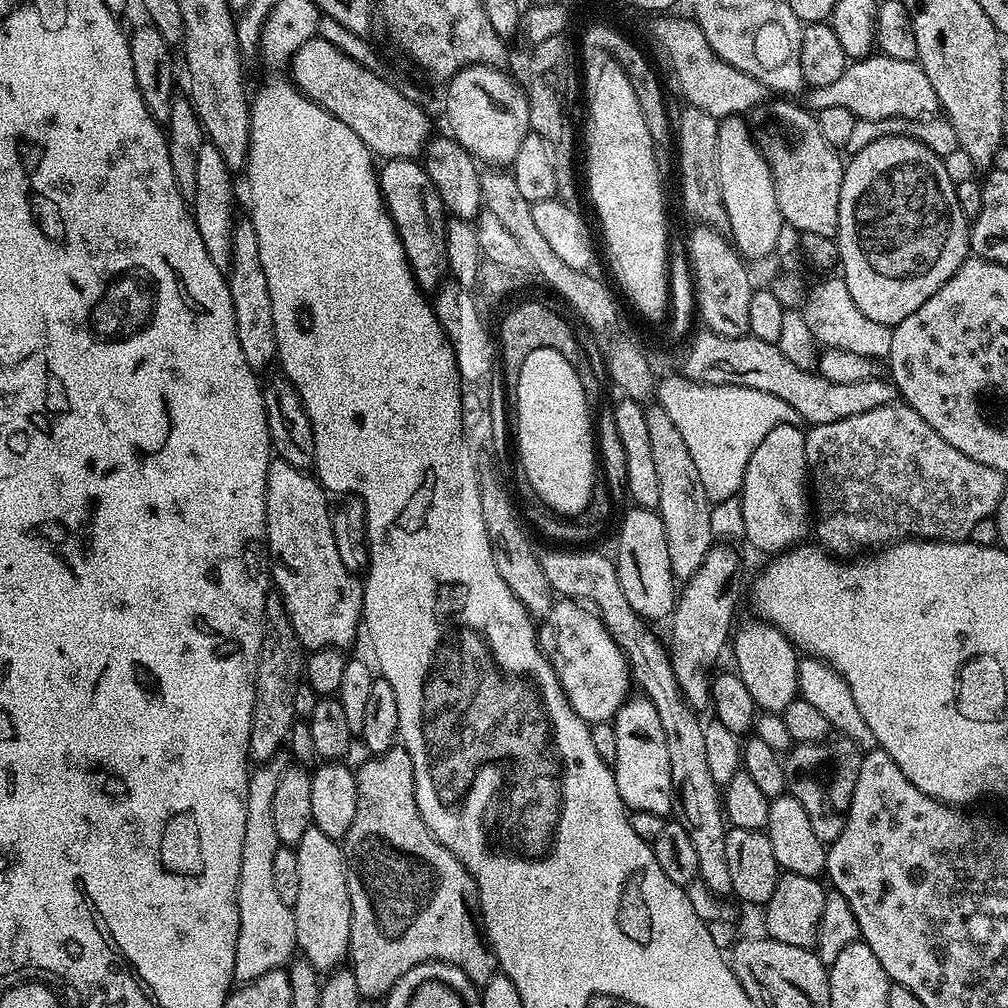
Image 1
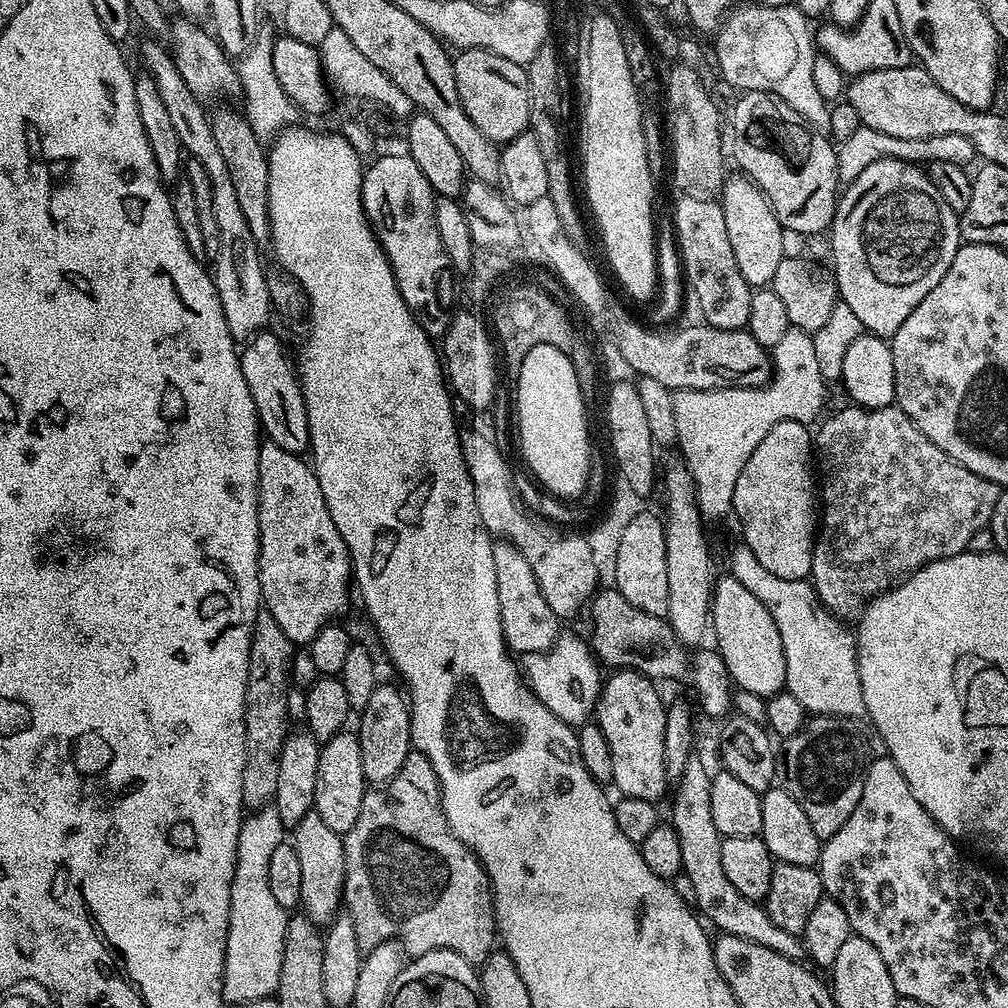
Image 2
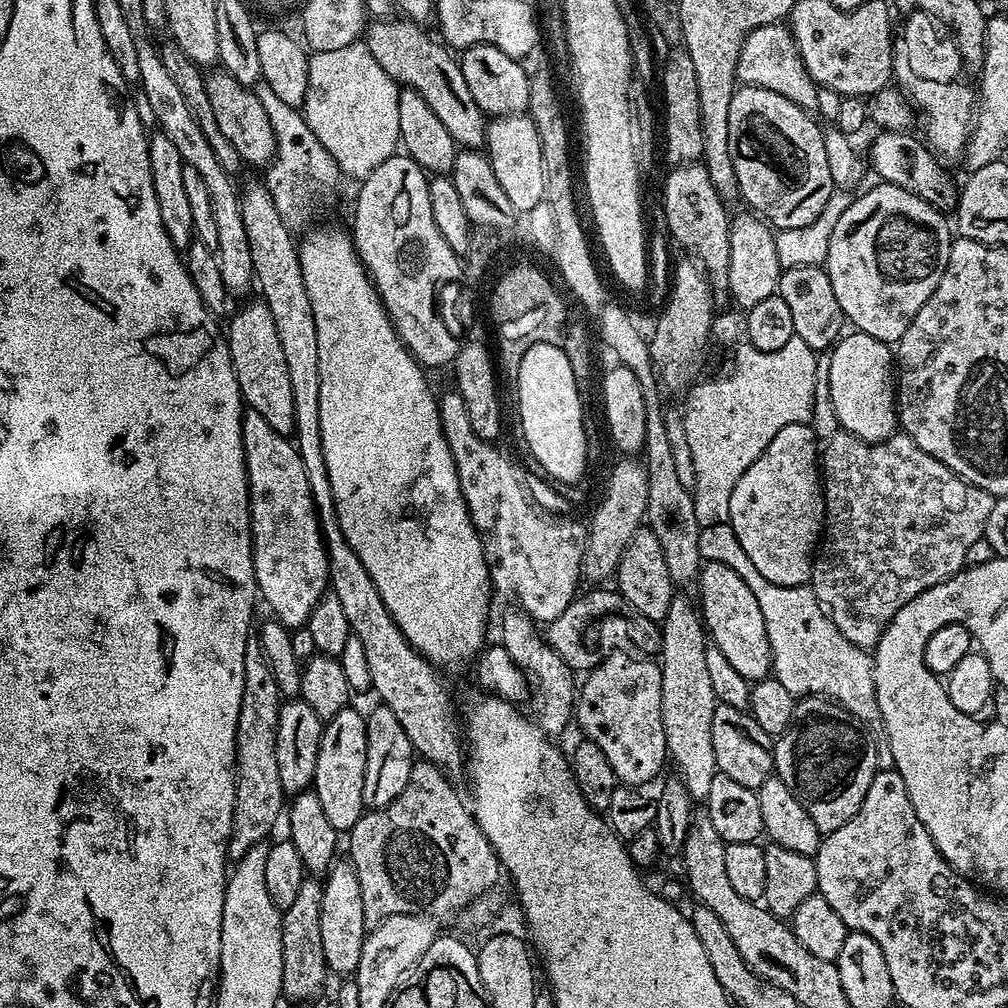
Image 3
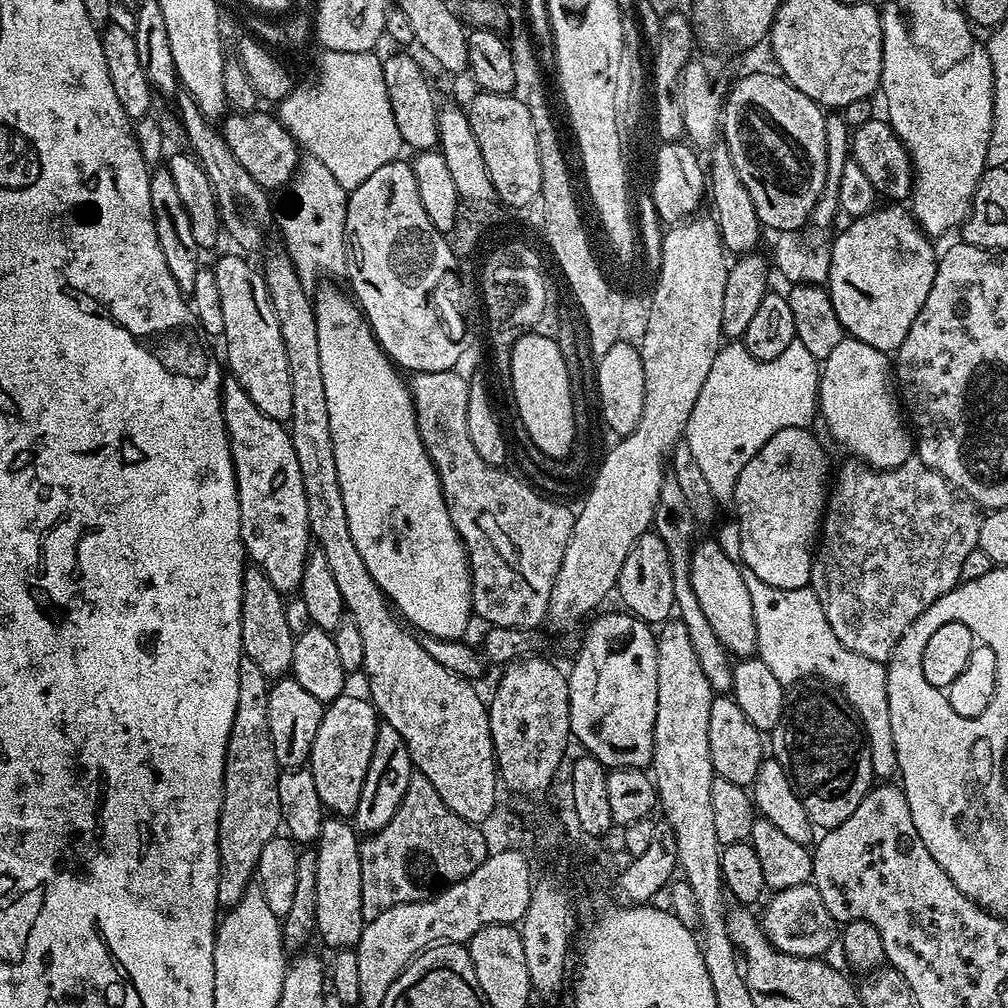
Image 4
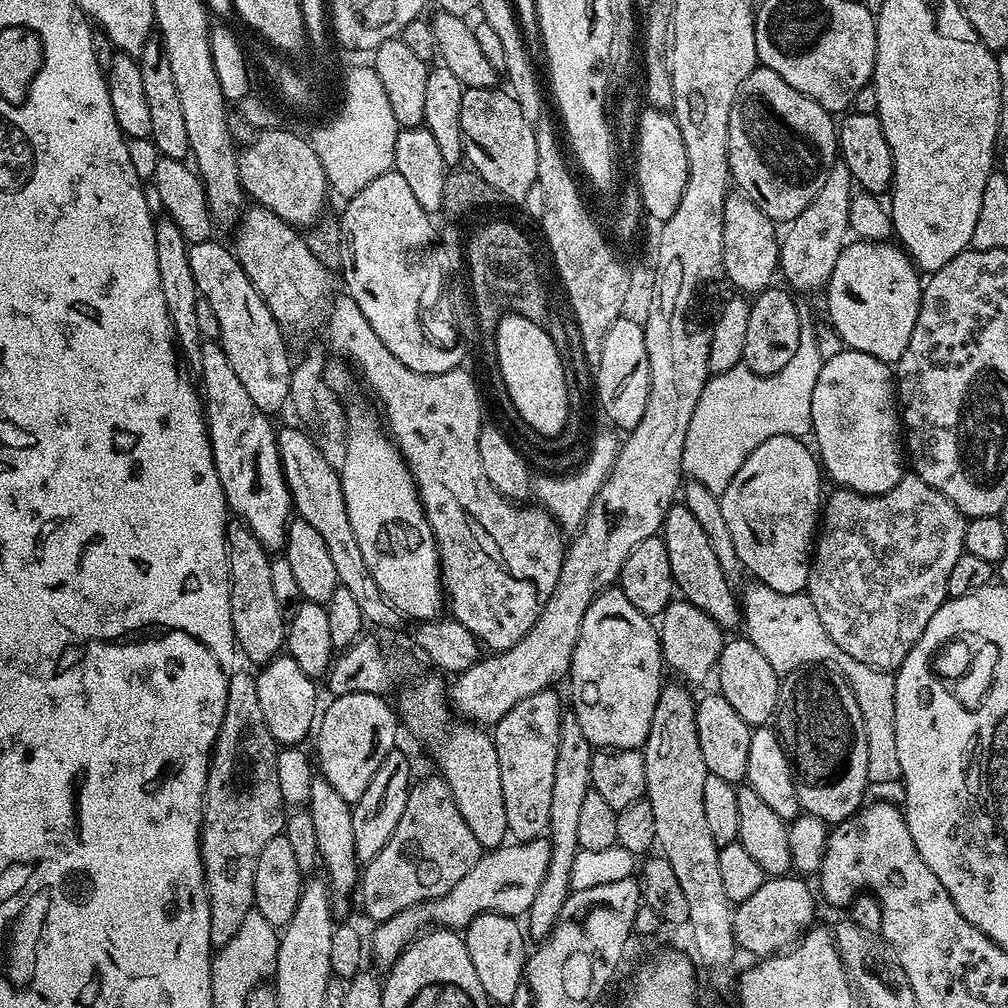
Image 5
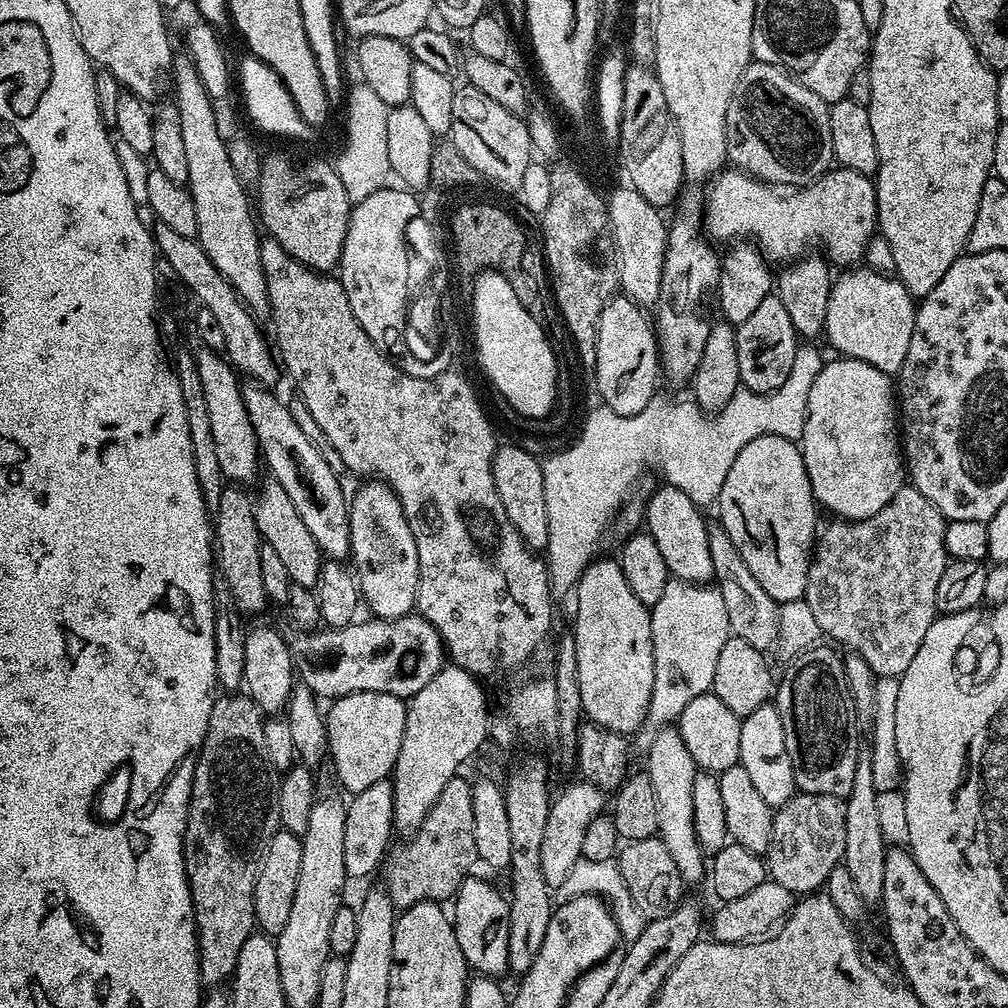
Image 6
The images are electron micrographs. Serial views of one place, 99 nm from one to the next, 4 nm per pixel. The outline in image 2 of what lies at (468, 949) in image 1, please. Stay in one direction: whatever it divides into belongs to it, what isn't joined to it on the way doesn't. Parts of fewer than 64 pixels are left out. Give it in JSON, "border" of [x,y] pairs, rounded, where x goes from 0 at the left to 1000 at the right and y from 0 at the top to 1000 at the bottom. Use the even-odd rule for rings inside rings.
{"border":[[[398,764],[380,780],[366,781],[359,792],[355,815],[351,815],[351,819],[339,829],[340,896],[343,908],[349,912],[354,938],[358,945],[364,946],[392,935],[409,950],[441,940],[462,950],[466,957],[478,958],[488,947],[494,933],[484,869],[463,839],[445,825],[436,797],[430,791],[428,794],[424,784],[403,767]]]}

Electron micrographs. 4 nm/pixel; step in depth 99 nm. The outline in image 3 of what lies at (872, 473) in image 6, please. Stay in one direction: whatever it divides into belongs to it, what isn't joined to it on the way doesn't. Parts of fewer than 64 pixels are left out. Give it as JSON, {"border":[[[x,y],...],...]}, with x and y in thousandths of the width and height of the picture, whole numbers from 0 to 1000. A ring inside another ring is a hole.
{"border":[[[842,328],[829,337],[823,354],[823,391],[820,396],[829,408],[834,426],[858,437],[871,440],[881,436],[891,425],[891,385],[881,376],[887,373],[887,349],[871,335],[863,335],[858,329]]]}

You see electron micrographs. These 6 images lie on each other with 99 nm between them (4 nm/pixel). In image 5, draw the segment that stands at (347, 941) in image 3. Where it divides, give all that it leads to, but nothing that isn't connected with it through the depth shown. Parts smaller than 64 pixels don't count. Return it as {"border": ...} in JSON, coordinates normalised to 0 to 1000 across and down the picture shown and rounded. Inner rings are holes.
{"border":[[[316,768],[311,769],[304,805],[312,812],[312,823],[315,830],[315,843],[317,844],[317,857],[319,863],[321,861],[322,867],[320,866],[320,868],[323,870],[326,886],[333,892],[331,901],[334,906],[344,903],[345,897],[341,892],[348,885],[350,888],[355,877],[355,854],[351,843],[349,804],[350,799],[345,798],[343,792],[336,790],[335,784],[331,784],[331,780],[327,780],[327,776],[323,776],[320,770]]]}

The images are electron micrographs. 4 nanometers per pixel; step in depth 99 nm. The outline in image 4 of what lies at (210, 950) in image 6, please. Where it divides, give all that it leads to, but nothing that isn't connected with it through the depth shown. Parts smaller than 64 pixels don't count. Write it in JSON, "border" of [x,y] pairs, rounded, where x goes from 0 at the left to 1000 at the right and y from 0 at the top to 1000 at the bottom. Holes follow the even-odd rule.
{"border":[[[239,654],[236,704],[232,704],[232,720],[228,720],[224,740],[222,787],[216,815],[216,898],[222,903],[232,900],[251,876],[260,842],[280,821],[276,796],[276,772],[280,763],[276,752],[272,752],[272,736],[268,736],[267,682],[268,674],[253,657]]]}

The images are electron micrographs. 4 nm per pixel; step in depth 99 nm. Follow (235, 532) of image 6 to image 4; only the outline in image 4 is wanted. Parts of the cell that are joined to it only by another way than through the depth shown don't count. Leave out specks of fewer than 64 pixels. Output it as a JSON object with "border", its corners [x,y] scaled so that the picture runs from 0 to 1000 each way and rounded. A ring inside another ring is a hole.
{"border":[[[253,562],[243,564],[240,585],[240,639],[242,651],[253,657],[268,675],[281,674],[290,664],[292,630],[283,609],[283,594]]]}

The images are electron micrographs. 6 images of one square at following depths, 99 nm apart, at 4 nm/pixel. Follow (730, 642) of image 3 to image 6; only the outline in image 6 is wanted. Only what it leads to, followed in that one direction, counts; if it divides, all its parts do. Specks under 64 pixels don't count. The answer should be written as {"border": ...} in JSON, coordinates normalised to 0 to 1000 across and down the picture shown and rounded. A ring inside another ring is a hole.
{"border":[[[659,482],[641,496],[641,527],[653,538],[653,546],[661,558],[664,568],[672,575],[680,575],[686,579],[702,579],[709,569],[708,560],[705,557],[704,542],[702,541],[703,517],[698,517],[694,509],[695,501],[678,483]]]}

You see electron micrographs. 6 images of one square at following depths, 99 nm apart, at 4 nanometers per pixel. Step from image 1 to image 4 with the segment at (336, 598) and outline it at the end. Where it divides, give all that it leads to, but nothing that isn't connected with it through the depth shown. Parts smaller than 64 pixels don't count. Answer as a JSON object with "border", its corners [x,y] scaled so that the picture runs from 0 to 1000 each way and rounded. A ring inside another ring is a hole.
{"border":[[[226,375],[219,380],[218,398],[234,471],[234,489],[238,499],[238,536],[242,540],[245,555],[262,567],[279,589],[293,588],[300,577],[302,560],[306,557],[308,529],[304,486],[300,482],[300,466],[296,466],[296,450],[292,450],[290,430],[279,418],[264,415],[264,411],[260,411],[260,407],[248,399],[248,391],[244,391],[244,387],[240,387],[234,377]]]}

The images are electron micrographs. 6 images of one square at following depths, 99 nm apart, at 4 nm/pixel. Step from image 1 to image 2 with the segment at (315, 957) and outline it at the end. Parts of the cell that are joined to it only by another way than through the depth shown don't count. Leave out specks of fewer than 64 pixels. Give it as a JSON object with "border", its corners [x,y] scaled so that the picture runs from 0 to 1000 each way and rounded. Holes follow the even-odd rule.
{"border":[[[313,804],[304,808],[292,822],[292,836],[300,859],[298,901],[314,919],[328,918],[339,901],[341,891],[341,835],[338,826],[327,823]]]}

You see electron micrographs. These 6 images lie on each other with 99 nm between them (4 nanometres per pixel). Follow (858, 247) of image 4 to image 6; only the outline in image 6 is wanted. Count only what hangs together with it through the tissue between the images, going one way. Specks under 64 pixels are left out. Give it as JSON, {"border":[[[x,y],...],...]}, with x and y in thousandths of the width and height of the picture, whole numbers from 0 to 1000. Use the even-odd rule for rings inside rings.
{"border":[[[849,264],[828,275],[823,304],[819,308],[816,332],[820,340],[831,346],[834,354],[854,357],[882,371],[892,370],[895,359],[899,359],[899,347],[903,347],[903,335],[907,331],[910,299],[899,288],[899,284],[888,273],[870,270],[860,264]]]}

